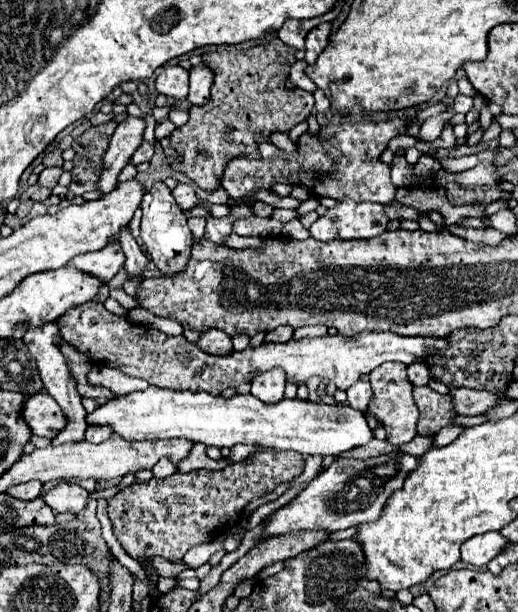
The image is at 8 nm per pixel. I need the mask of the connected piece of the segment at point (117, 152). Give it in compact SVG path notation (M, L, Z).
M131 115L125 119L125 123L117 125L109 149L103 155L103 167L97 185L97 191L101 195L107 195L117 187L117 177L121 169L131 161L131 155L143 143L143 129L145 129L145 121L135 119Z

